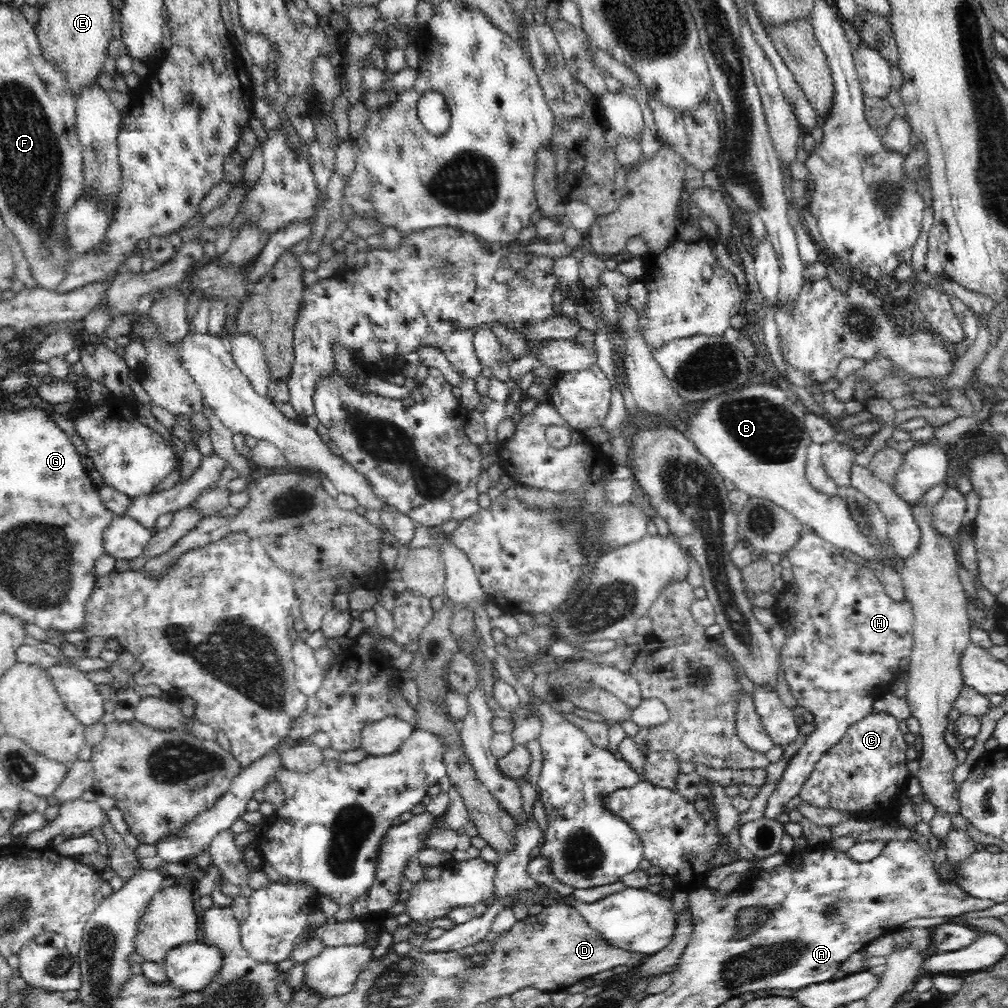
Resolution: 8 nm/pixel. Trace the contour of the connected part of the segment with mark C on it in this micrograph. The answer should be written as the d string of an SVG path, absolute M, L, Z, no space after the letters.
M874 711L856 722L816 761L815 769L798 795L812 806L836 810L837 813L866 812L870 808L880 808L882 812L878 818L882 818L884 812L892 810L894 798L902 794L908 784L908 744L898 722L898 718L892 714Z

